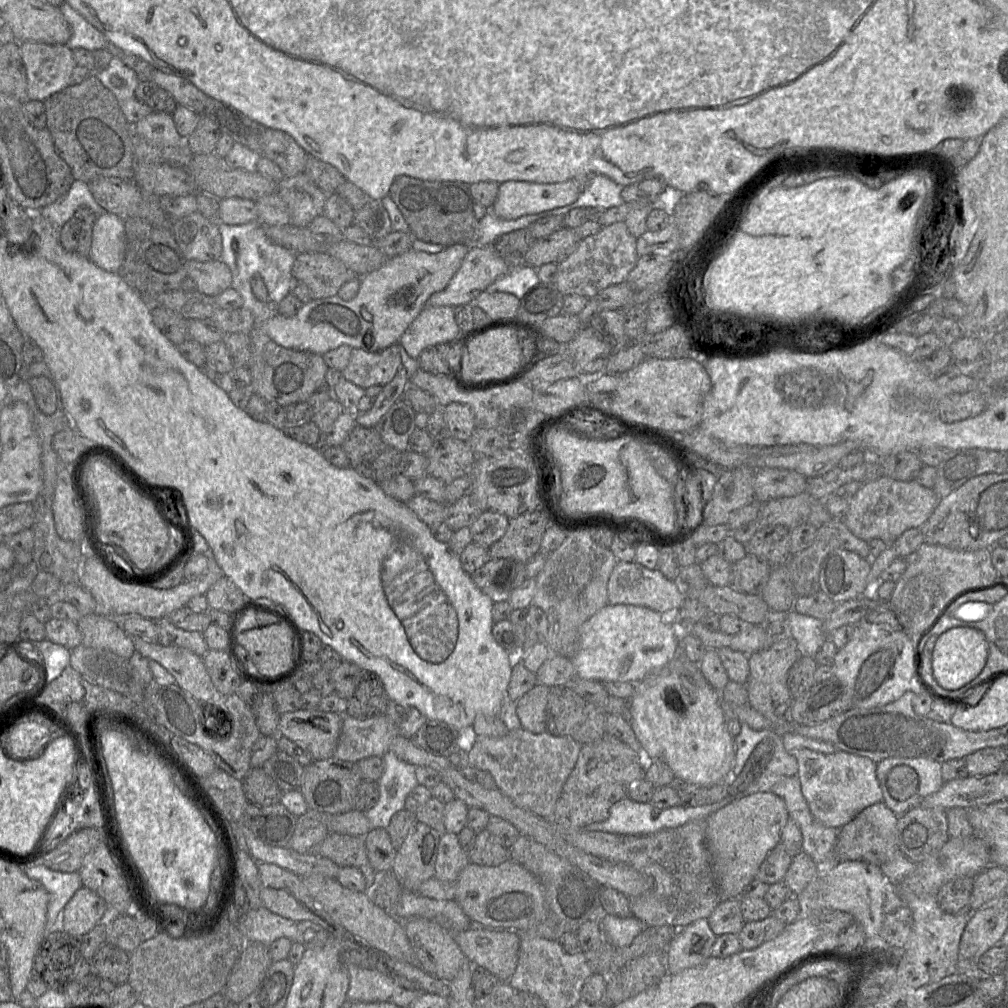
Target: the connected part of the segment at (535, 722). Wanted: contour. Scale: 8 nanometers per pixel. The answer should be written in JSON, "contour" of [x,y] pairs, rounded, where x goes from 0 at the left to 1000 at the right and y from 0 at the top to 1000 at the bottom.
{"contour":[[[534,678],[512,696],[512,707],[518,722],[530,728],[543,725],[547,686],[548,683]]]}

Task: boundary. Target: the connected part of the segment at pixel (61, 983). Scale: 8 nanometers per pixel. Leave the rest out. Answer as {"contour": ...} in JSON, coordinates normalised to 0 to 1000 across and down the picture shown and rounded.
{"contour":[[[63,924],[48,925],[34,949],[33,963],[40,967],[48,982],[63,984],[73,973],[73,960],[79,951],[78,930],[72,930]]]}

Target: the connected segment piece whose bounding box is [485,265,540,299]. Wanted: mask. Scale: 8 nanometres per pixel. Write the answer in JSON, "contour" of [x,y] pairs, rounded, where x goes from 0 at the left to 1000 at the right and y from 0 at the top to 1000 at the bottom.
{"contour":[[[526,263],[508,265],[507,269],[483,285],[482,290],[504,290],[515,297],[536,281],[533,266]]]}

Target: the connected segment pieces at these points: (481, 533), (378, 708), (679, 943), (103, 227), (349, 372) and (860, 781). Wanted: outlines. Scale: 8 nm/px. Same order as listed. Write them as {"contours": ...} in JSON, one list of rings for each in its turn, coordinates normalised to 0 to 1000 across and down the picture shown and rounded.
{"contours":[[[[480,507],[467,521],[468,538],[485,544],[501,530],[506,515],[497,509]]],[[[361,667],[350,689],[345,692],[344,705],[340,709],[346,709],[355,714],[362,714],[371,710],[382,709],[387,696],[388,694],[377,672],[368,667]]],[[[702,911],[675,921],[662,940],[662,965],[671,966],[698,954],[710,932]]],[[[105,210],[97,214],[92,223],[89,257],[98,266],[116,271],[123,256],[123,218]]],[[[396,341],[374,349],[350,345],[346,360],[338,370],[340,376],[364,386],[370,382],[382,383],[398,364]]],[[[802,743],[792,744],[789,749],[796,788],[806,810],[817,819],[833,822],[858,802],[876,795],[875,784],[869,770],[870,758],[863,753],[834,745],[816,748]]]]}

